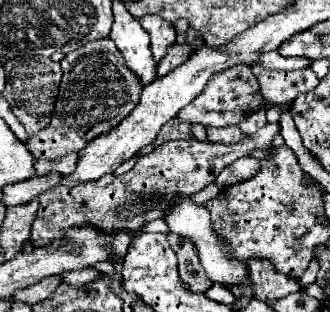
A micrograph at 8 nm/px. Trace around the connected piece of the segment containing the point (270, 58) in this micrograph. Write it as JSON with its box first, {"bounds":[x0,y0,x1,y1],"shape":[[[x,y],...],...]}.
{"bounds":[258,51,310,69],"shape":[[[270,51],[266,53],[258,65],[268,67],[268,69],[306,69],[310,67],[310,59],[286,59],[282,55],[278,55],[278,51]]]}

